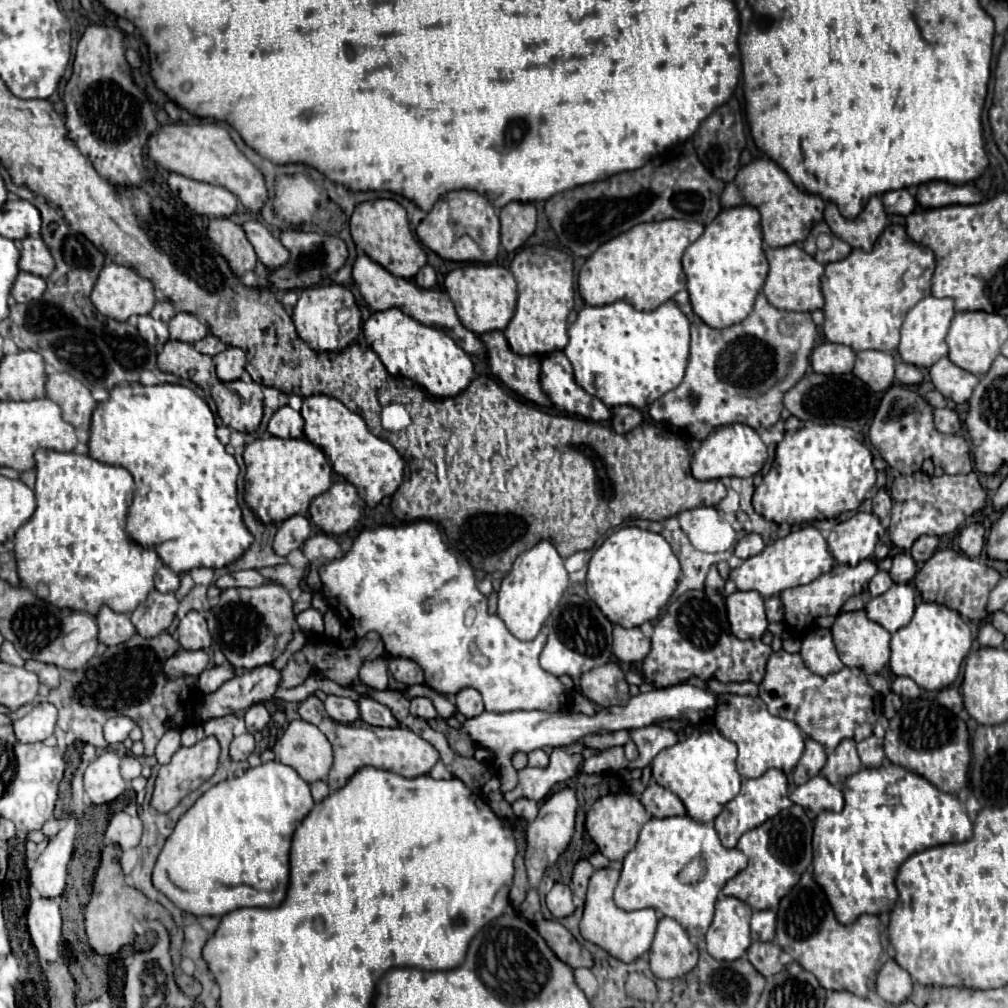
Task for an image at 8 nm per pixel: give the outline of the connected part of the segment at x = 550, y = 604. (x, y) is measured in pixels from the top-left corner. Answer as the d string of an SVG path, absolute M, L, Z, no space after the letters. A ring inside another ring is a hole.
M540 541L532 549L520 553L512 565L512 571L502 579L498 591L498 617L504 621L504 625L514 637L530 641L542 629L542 623L558 605L566 587L568 587L568 573L564 569L558 551L550 541Z

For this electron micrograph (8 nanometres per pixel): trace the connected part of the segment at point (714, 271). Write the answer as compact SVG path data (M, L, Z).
M740 205L722 209L704 233L684 251L682 267L686 273L690 303L694 313L706 325L724 329L748 317L768 275L768 263L762 247L758 211L750 205Z

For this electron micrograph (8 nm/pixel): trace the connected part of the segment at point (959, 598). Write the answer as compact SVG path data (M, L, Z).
M938 549L932 559L928 559L916 573L914 585L922 593L924 601L942 603L946 607L952 607L952 611L958 611L964 619L980 621L986 617L984 607L988 601L988 593L994 589L998 579L1000 575L994 569L980 565L974 559L968 559L964 553L958 555L952 549Z

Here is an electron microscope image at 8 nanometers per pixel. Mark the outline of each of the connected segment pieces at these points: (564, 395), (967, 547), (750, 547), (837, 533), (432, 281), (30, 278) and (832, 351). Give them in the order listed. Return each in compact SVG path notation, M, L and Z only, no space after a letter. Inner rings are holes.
M562 351L544 355L544 393L552 399L552 407L578 415L588 421L606 421L610 419L610 407L604 405L598 397L588 395L572 375L572 365Z
M970 523L960 531L958 537L958 545L960 549L968 555L968 557L978 557L982 547L984 547L984 527L978 523Z
M750 533L750 535L744 535L744 537L736 543L734 555L740 557L740 559L748 559L748 557L752 557L752 555L758 555L764 547L766 547L764 539L762 539L758 533Z
M856 513L852 519L838 523L828 535L830 555L844 565L854 567L862 559L872 557L884 527L872 513Z
M426 265L426 267L422 267L422 269L418 271L418 275L416 275L414 279L416 279L416 283L418 283L420 287L430 289L436 285L436 272L430 265Z
M20 271L14 281L14 287L12 287L12 297L18 303L28 303L32 299L38 299L44 293L44 289L46 289L46 283L42 277Z
M822 343L812 351L812 369L820 375L842 375L850 373L854 367L854 351L846 345Z

